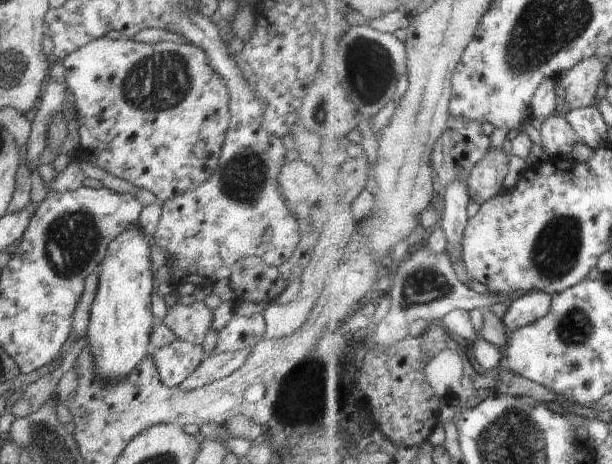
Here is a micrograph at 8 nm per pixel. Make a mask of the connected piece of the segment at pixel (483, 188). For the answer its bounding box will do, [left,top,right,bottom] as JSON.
[469,148,510,206]

